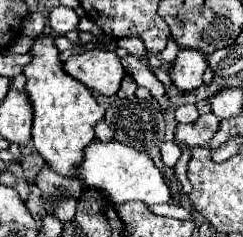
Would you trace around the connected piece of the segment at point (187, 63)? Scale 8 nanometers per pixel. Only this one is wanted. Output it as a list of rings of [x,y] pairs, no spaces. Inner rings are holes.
[[[183,49],[173,65],[173,71],[169,71],[171,83],[181,91],[189,93],[201,87],[203,73],[207,69],[207,57],[195,49]]]

